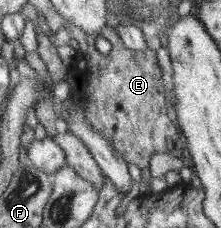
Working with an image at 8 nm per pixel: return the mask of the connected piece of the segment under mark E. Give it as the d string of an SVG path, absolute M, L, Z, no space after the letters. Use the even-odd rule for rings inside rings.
M106 26L100 35L112 45L107 54L101 54L97 48L93 54L93 46L89 44L89 40L93 40L93 33L81 29L81 36L87 42L79 42L66 77L72 88L72 98L67 101L72 102L74 112L83 110L92 125L117 147L126 161L139 169L149 168L151 157L157 153L170 152L181 157L183 148L187 148L187 138L174 125L176 119L165 94L163 68L157 52L148 47L142 51L127 47L120 33L111 26ZM169 139L173 147L167 144Z

